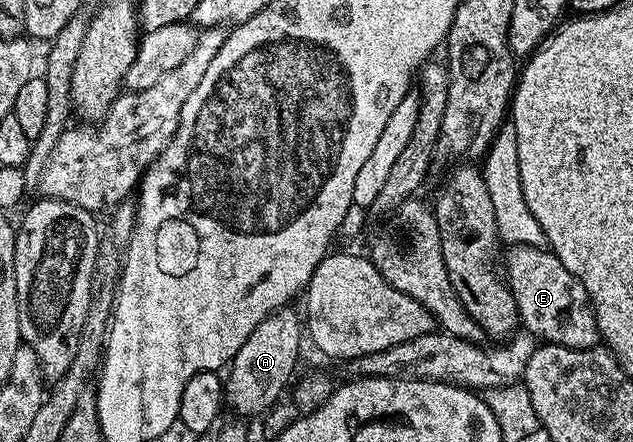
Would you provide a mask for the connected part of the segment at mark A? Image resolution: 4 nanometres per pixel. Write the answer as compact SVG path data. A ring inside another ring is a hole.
M286 305L266 316L266 320L262 320L262 324L258 324L258 328L250 332L246 344L242 344L242 348L238 348L238 352L233 356L223 379L224 401L229 411L240 416L249 416L248 414L262 416L275 402L285 397L297 373L300 332L302 336L301 315L299 318L292 309L291 305Z

